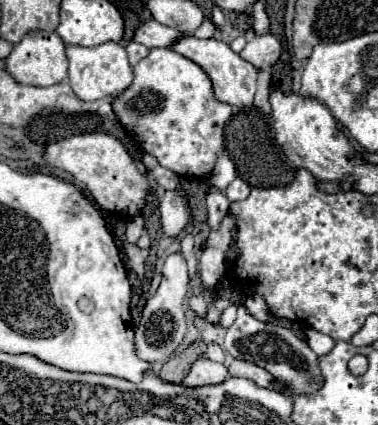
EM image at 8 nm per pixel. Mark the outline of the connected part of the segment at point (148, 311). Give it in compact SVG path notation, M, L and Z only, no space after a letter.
M171 254L165 258L163 264L163 280L153 296L149 296L141 322L135 328L135 352L141 360L149 364L163 364L169 360L169 356L179 348L179 344L185 338L187 332L187 318L183 312L183 300L189 290L189 276L187 276L187 264L181 254Z

